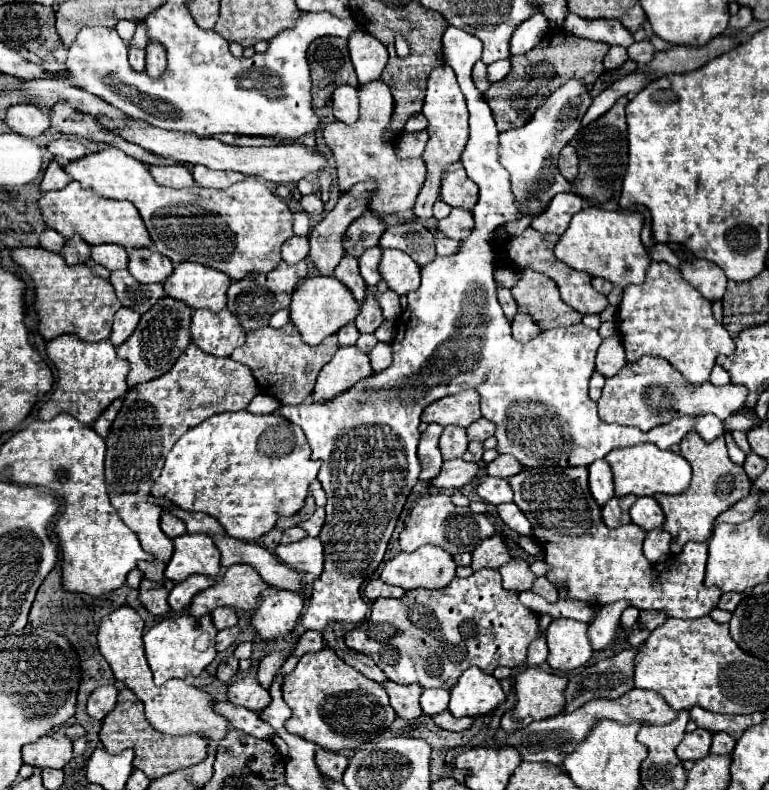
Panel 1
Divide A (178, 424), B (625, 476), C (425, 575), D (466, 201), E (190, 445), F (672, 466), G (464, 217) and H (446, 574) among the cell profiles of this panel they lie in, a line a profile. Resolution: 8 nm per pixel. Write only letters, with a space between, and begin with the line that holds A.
A
B F
C H
D
E
G

